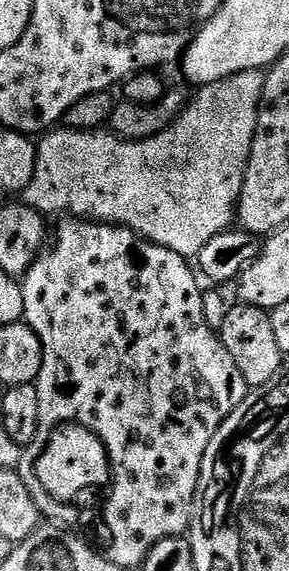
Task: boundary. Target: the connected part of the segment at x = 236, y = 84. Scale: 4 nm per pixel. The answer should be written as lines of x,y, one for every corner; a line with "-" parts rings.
257,70
203,85
176,117
175,124
149,140
121,140
108,130
80,132
67,126
49,131
36,149
34,178
22,193
23,203
41,214
64,212
60,214
120,224
158,246
166,246
166,250
174,250
174,254
199,257
206,242
229,231
237,219
244,171
248,169
256,117
264,96
264,77
265,73

